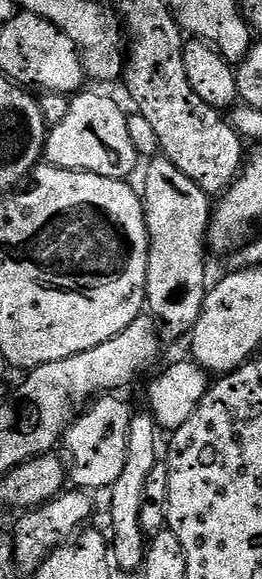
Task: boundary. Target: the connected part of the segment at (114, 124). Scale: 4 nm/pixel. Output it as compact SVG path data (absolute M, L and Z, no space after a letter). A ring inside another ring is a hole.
M78 92L69 99L67 114L51 126L45 136L43 158L50 166L64 170L78 170L95 176L128 179L129 173L139 163L135 144L127 133L129 114L121 111L121 106L105 94L85 94Z

